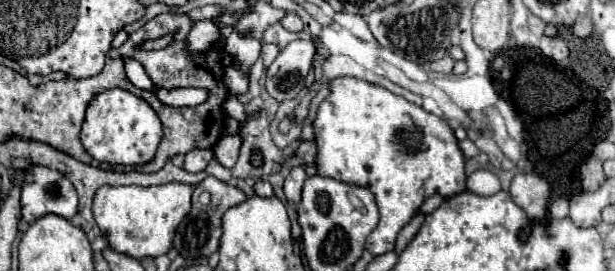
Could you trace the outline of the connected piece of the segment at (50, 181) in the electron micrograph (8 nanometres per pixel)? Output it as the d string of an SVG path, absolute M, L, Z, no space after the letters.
M35 167L25 173L21 191L21 213L27 223L55 213L71 219L77 213L77 193L71 181L59 171Z

